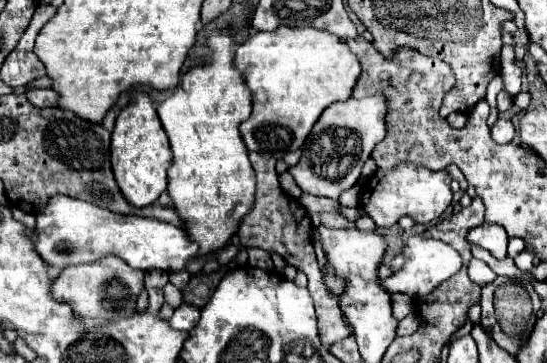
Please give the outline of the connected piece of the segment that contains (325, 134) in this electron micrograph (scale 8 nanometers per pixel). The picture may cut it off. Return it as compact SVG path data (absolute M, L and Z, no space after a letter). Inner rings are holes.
M381 94L361 100L349 98L325 108L301 148L301 160L289 168L297 186L307 194L337 200L343 190L357 182L371 150L385 138L385 112L387 106Z

